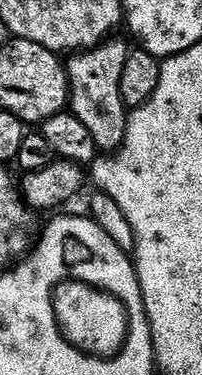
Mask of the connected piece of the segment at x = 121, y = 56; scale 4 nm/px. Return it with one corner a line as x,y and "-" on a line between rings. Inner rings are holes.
117,37
106,38
100,45
70,54
69,61
67,59
70,93
68,106
76,119
87,125
93,142
101,149
120,147
125,136
127,118
127,108
119,93
119,77
123,77
123,65
127,63
131,47
123,40
113,38

